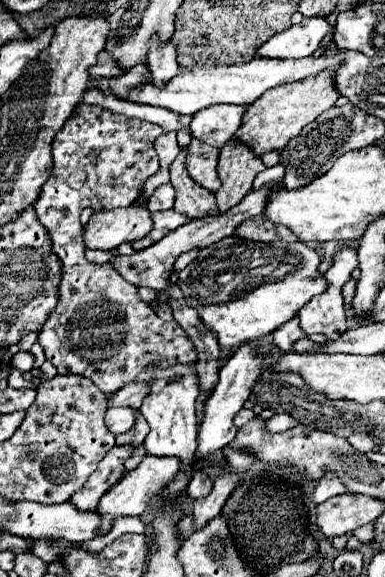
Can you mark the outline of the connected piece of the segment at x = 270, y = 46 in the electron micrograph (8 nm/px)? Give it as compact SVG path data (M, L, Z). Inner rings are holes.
M311 18L303 20L301 24L295 24L291 30L275 34L271 40L267 40L257 56L259 58L305 58L311 56L325 34L329 32L329 24L325 18Z

